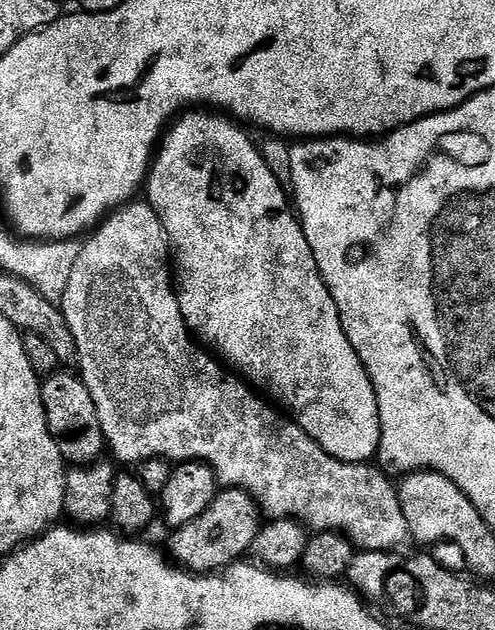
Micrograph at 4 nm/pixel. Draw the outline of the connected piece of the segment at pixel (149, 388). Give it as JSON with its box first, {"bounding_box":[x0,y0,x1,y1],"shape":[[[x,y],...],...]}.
{"bounding_box":[59,200,411,552],"shape":[[[135,200],[128,206],[114,211],[108,220],[100,225],[96,233],[84,239],[79,256],[75,260],[75,268],[71,272],[71,284],[67,284],[67,292],[61,297],[59,305],[65,314],[67,324],[71,328],[71,334],[75,336],[77,359],[79,367],[81,366],[79,377],[81,381],[87,384],[87,388],[95,400],[95,408],[99,416],[99,424],[105,433],[105,441],[111,454],[113,450],[114,456],[112,455],[112,457],[118,463],[121,461],[140,464],[146,462],[148,458],[167,458],[173,464],[205,462],[216,472],[218,483],[222,487],[240,488],[247,491],[257,501],[258,506],[261,507],[261,513],[266,519],[292,518],[293,521],[300,522],[302,526],[313,532],[338,530],[339,533],[350,538],[358,551],[388,550],[397,552],[404,547],[401,545],[405,541],[410,541],[411,535],[407,516],[403,514],[401,495],[394,479],[384,469],[364,462],[344,462],[338,458],[332,458],[296,420],[289,416],[284,418],[275,407],[268,406],[264,402],[266,399],[248,381],[242,380],[232,369],[222,365],[212,353],[206,352],[198,345],[189,325],[183,320],[183,312],[177,299],[175,274],[171,269],[169,237],[159,220],[159,216],[153,211],[153,207],[149,205],[148,201]]]}

